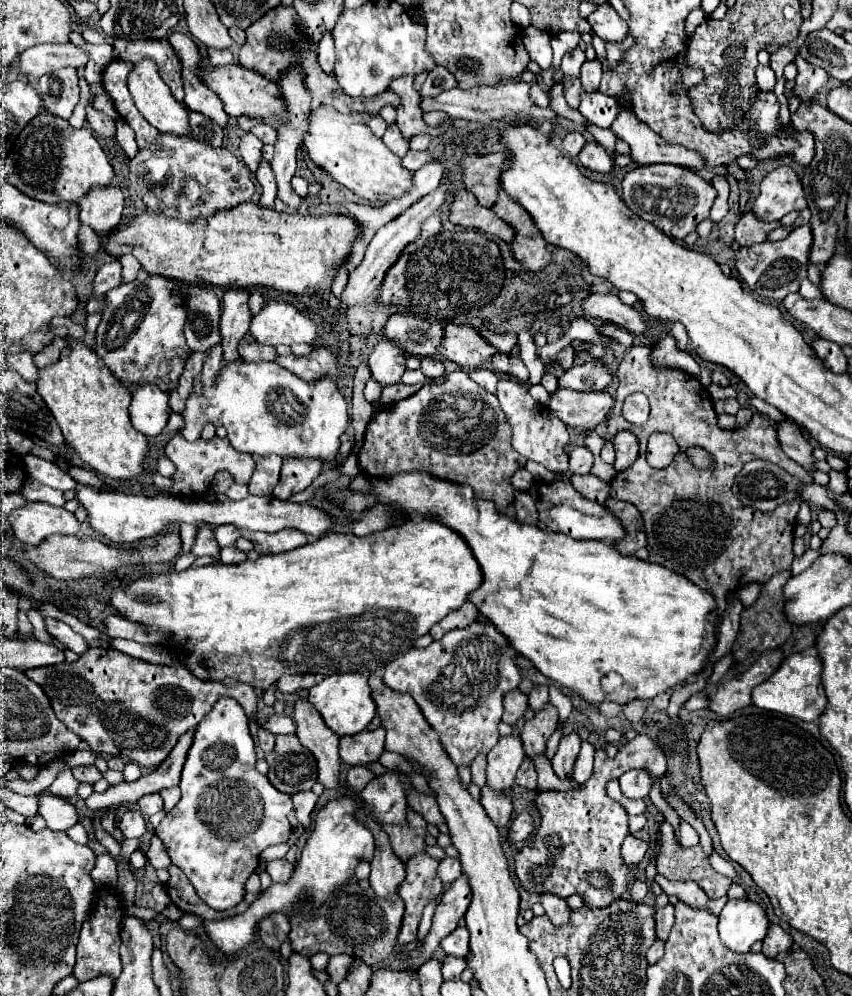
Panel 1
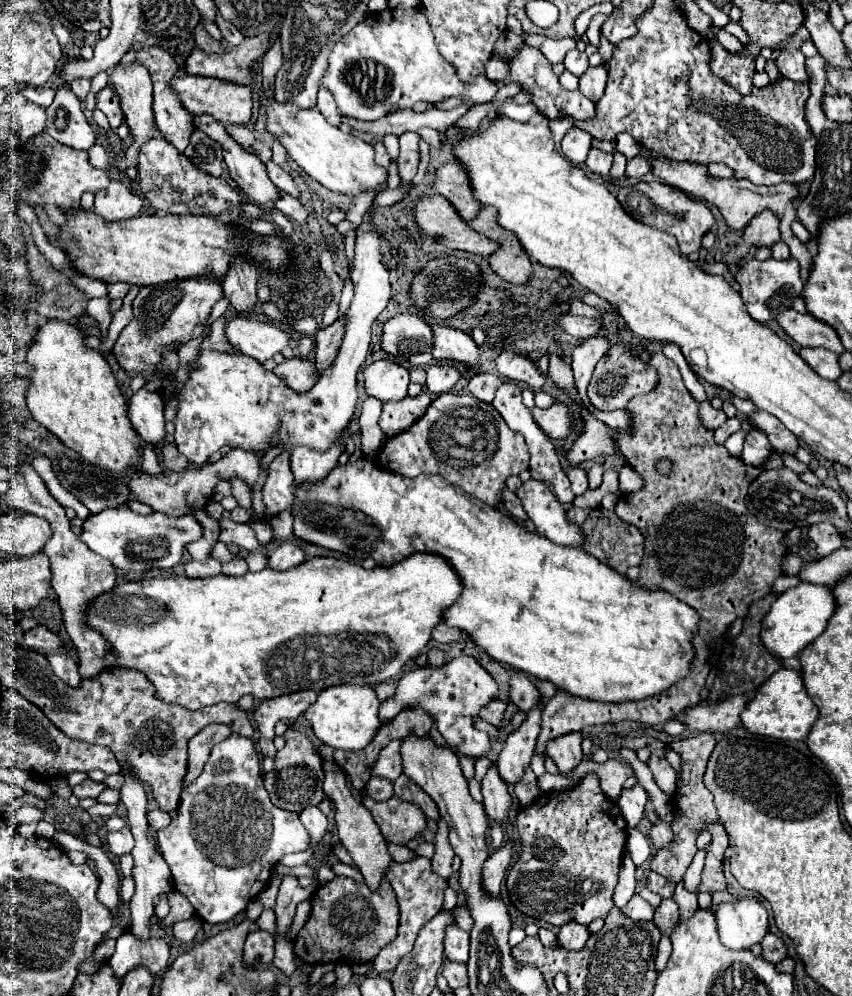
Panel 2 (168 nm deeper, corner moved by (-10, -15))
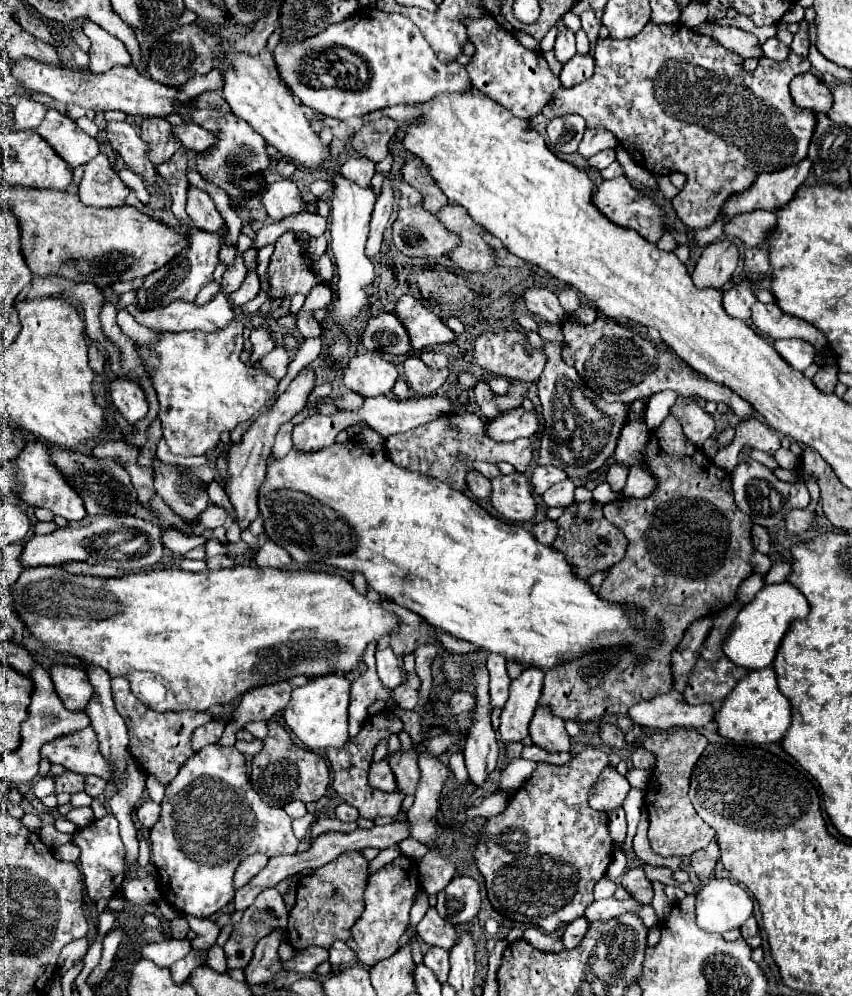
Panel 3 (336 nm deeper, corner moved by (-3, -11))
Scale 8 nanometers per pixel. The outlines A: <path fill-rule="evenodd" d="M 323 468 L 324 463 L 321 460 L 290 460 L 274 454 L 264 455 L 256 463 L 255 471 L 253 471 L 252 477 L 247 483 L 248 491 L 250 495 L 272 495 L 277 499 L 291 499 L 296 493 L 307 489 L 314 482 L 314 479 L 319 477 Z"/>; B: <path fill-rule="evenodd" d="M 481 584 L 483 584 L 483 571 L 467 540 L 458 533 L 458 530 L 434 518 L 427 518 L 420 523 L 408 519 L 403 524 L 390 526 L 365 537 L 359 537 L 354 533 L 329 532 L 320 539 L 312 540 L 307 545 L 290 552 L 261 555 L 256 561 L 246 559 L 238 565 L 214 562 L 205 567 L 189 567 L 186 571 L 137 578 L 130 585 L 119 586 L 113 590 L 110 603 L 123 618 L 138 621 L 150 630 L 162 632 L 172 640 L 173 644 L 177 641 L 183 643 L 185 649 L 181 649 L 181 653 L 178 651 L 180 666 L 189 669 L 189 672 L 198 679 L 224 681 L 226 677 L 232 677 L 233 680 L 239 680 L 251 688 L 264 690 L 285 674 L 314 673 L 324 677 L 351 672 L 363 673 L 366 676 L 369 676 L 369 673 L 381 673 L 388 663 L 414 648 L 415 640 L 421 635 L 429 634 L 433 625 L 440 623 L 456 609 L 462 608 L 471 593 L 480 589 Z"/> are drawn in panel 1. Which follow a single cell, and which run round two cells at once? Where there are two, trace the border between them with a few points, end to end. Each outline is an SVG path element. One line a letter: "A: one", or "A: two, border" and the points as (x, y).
A: two, border (283, 458), (279, 478), (272, 488), (272, 494)
B: one

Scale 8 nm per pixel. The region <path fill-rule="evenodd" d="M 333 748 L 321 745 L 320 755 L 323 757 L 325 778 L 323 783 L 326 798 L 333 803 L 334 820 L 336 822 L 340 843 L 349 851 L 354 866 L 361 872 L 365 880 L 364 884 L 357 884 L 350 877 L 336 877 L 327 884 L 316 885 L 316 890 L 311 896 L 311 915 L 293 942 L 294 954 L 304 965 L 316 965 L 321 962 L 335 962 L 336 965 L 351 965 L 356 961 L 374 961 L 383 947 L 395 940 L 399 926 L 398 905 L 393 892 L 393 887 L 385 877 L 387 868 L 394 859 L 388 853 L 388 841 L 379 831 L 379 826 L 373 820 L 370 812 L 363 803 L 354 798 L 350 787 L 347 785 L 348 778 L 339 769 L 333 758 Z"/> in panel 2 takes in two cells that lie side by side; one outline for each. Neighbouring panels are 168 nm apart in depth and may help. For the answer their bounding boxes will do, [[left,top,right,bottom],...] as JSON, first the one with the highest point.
[[320,745,394,890],[293,877,398,965]]

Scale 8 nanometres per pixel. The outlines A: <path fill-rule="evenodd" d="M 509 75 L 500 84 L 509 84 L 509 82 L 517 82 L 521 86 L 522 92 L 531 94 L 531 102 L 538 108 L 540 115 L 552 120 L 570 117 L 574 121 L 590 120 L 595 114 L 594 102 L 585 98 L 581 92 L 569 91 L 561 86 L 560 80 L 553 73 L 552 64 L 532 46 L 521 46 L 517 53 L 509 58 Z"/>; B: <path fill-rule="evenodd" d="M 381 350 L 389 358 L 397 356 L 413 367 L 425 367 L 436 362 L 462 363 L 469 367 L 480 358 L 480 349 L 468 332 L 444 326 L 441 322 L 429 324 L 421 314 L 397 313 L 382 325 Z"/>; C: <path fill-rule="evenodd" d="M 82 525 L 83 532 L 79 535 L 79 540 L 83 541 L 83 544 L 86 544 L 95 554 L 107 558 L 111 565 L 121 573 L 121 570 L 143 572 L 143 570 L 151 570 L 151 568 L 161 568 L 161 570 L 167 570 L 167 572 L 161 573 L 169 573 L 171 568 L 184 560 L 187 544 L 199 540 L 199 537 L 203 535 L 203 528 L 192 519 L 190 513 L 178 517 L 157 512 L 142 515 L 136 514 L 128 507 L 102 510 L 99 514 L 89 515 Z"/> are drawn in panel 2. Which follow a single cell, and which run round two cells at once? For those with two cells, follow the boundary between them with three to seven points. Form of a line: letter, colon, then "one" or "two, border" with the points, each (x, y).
A: one
B: two, border (429, 324), (432, 332), (431, 354), (434, 360)
C: one

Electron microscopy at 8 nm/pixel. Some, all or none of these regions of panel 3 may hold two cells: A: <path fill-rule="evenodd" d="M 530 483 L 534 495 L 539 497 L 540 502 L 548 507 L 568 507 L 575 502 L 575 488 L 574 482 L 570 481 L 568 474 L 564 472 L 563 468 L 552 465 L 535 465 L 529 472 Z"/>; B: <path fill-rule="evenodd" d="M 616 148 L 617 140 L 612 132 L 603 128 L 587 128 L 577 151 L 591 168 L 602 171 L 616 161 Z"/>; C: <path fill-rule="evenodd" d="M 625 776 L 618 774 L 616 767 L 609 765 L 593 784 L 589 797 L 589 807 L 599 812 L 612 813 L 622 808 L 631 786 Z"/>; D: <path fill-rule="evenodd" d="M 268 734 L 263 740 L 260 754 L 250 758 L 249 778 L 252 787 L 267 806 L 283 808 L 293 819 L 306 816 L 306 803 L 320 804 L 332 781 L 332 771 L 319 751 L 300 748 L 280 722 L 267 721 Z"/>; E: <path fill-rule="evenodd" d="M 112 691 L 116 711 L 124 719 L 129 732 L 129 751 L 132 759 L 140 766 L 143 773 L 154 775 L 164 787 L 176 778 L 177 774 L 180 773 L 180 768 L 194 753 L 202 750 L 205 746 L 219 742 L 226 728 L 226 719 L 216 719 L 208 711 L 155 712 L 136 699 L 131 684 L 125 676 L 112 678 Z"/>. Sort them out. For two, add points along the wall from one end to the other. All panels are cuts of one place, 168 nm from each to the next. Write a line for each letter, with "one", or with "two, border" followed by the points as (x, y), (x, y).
A: two, border (567, 479), (551, 485), (539, 497)
B: two, border (615, 149), (613, 147), (601, 149), (587, 161)
C: one
D: two, border (305, 803), (301, 799), (293, 799), (286, 803), (283, 806), (284, 808)
E: two, border (215, 718), (200, 725), (191, 734), (190, 744), (194, 752)

